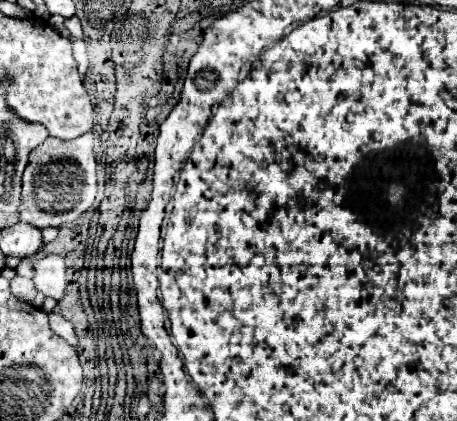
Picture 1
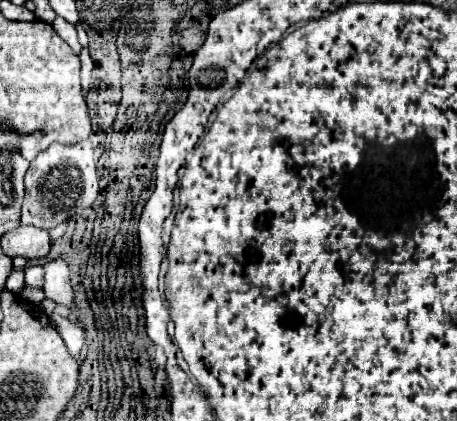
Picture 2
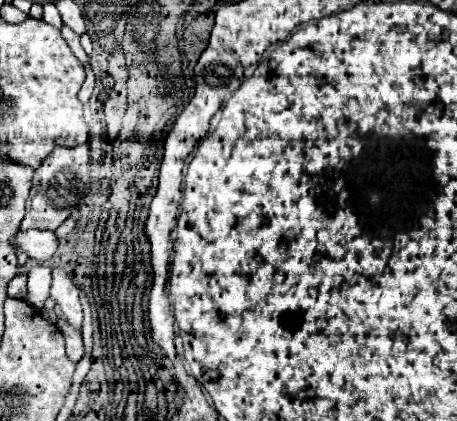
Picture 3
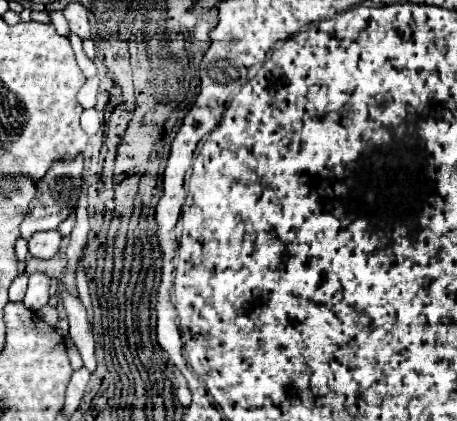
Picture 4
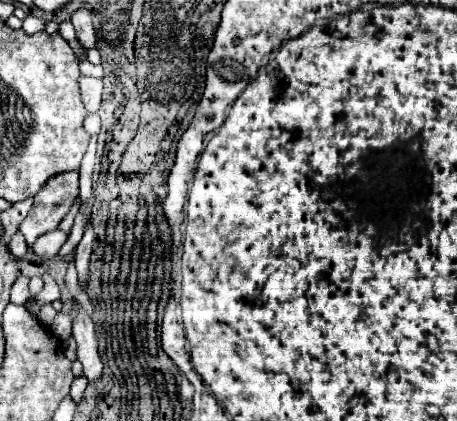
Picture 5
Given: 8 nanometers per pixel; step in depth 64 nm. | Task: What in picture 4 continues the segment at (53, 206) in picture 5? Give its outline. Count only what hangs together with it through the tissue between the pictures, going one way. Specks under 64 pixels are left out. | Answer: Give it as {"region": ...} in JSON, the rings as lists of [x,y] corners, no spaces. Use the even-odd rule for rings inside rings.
{"region":[[[78,156],[72,162],[56,162],[48,170],[48,174],[40,180],[36,186],[36,198],[28,210],[28,216],[20,224],[22,238],[30,240],[32,234],[42,230],[56,230],[58,224],[68,218],[68,214],[76,208],[78,196],[80,196],[80,184],[82,184],[82,156]]]}

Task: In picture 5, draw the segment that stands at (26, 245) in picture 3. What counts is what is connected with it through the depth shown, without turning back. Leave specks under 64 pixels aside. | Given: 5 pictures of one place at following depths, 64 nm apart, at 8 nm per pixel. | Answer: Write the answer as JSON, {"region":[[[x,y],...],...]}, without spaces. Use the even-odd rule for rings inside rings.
{"region":[[[54,230],[54,232],[48,232],[48,234],[40,236],[40,238],[36,240],[36,244],[32,246],[32,250],[34,250],[38,256],[42,256],[42,258],[54,258],[66,240],[68,240],[68,234],[66,234],[66,232]]]}

